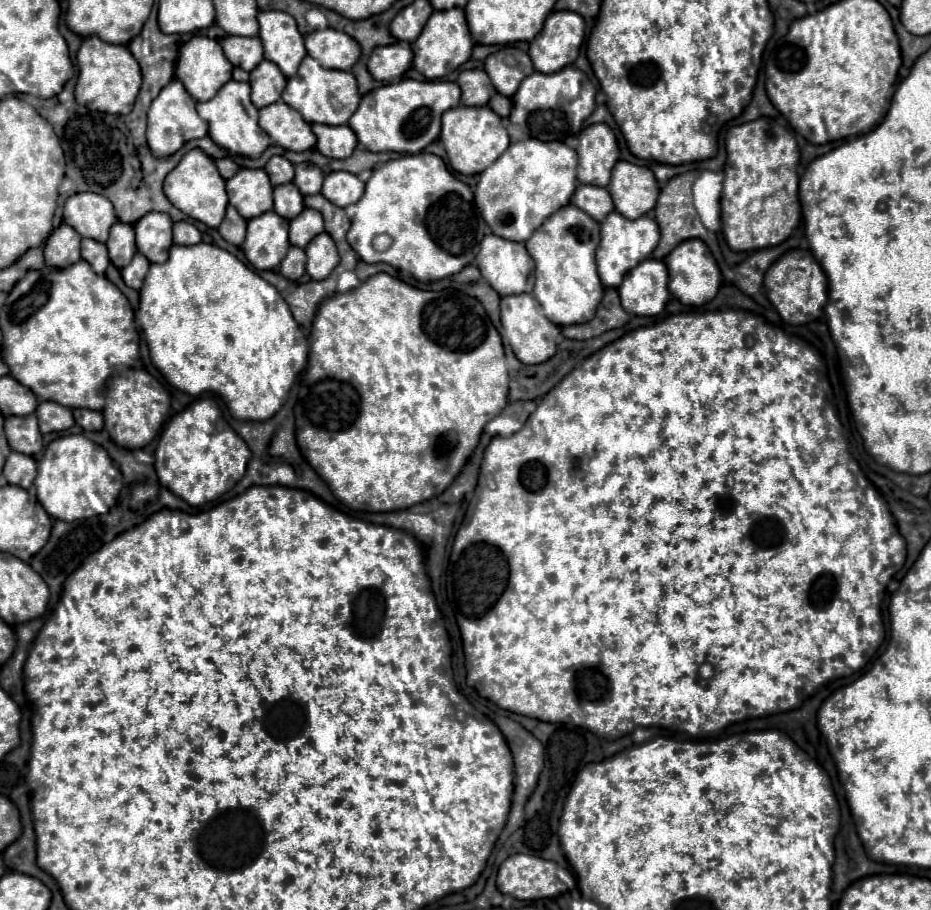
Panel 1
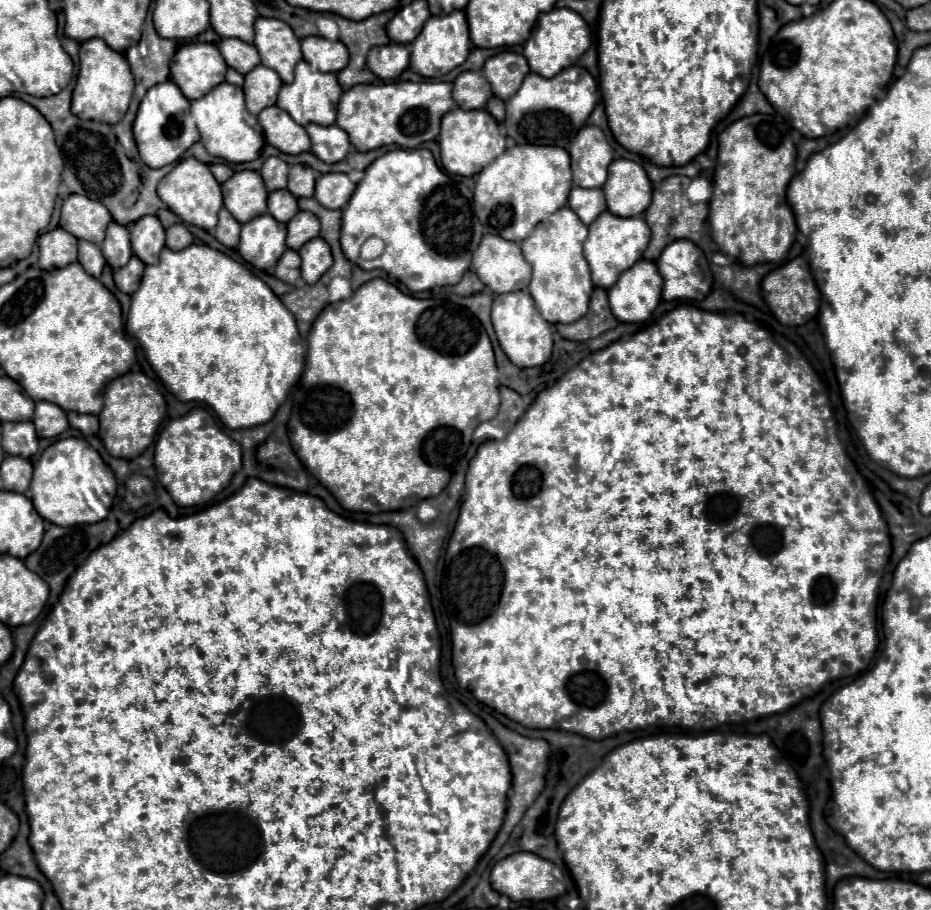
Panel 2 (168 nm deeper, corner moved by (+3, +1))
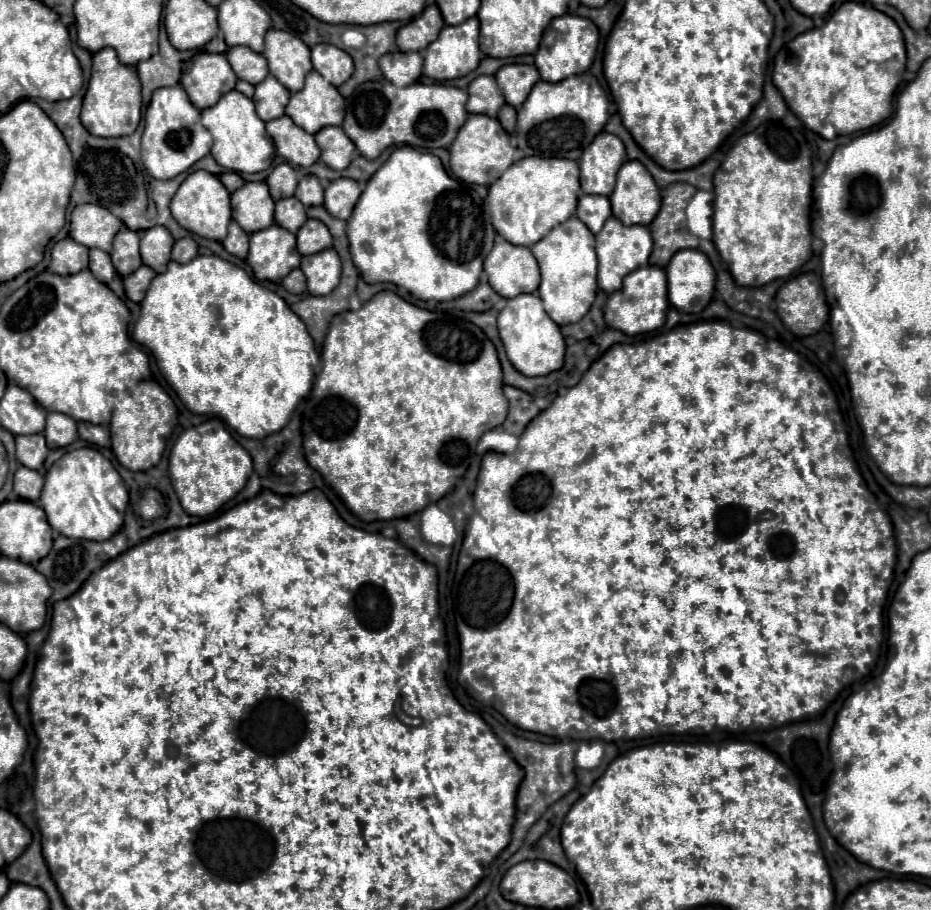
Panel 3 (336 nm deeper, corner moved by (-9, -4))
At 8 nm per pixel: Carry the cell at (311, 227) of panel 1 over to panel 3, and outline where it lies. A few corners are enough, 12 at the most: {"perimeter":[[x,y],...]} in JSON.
{"perimeter":[[306,220],[296,238],[300,254],[332,246],[332,234],[320,220]]}

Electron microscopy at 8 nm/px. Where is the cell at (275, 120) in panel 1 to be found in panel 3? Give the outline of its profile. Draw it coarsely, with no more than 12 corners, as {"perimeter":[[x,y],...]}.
{"perimeter":[[290,116],[266,124],[278,154],[308,166],[320,158],[312,134]]}

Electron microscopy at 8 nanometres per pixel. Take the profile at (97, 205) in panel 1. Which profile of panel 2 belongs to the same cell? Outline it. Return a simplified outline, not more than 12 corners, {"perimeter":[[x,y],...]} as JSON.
{"perimeter":[[70,195],[60,227],[100,245],[110,221],[102,203]]}

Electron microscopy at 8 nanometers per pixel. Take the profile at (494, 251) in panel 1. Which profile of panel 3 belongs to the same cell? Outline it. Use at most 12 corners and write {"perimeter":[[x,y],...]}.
{"perimeter":[[498,240],[484,258],[490,286],[504,298],[536,292],[530,248]]}

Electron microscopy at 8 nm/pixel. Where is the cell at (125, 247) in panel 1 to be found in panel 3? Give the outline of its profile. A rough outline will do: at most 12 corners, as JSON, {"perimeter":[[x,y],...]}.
{"perimeter":[[126,226],[110,252],[120,276],[142,266],[138,232]]}

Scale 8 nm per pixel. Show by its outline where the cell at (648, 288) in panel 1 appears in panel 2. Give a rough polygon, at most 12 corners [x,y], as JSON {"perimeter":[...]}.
{"perimeter":[[636,261],[608,289],[622,323],[646,321],[660,303],[654,261]]}

